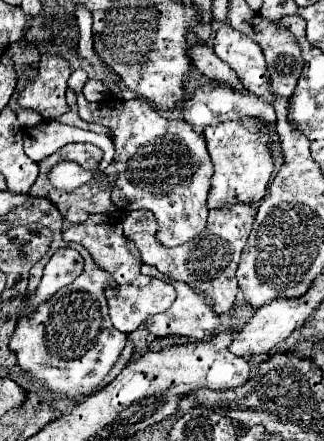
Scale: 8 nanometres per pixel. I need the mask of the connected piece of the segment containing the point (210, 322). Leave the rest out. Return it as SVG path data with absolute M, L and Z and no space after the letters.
M170 281L178 297L172 307L160 315L146 319L146 329L156 337L184 335L188 339L208 339L220 325L220 317L202 299L202 295L190 289L182 281Z

